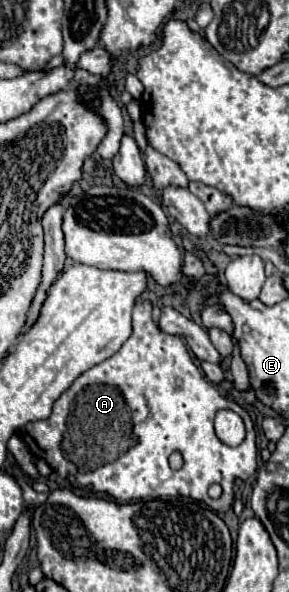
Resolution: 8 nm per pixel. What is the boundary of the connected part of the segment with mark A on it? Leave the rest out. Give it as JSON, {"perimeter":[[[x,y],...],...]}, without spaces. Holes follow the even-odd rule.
{"perimeter":[[[148,300],[138,302],[132,312],[132,336],[124,342],[124,346],[108,360],[82,372],[72,382],[72,386],[54,402],[52,414],[46,420],[28,422],[16,434],[26,442],[32,456],[46,460],[50,468],[58,472],[62,478],[70,480],[72,486],[78,484],[80,488],[90,488],[92,492],[104,492],[122,502],[188,496],[192,500],[208,504],[216,512],[228,512],[234,500],[234,492],[232,492],[234,480],[236,478],[248,480],[256,472],[258,452],[256,452],[256,434],[254,434],[252,420],[244,408],[220,396],[218,390],[208,380],[204,380],[200,368],[192,362],[184,346],[184,340],[180,336],[170,336],[162,332],[158,326],[154,326],[150,314],[152,314],[152,304]],[[222,408],[234,410],[246,424],[246,438],[236,448],[226,446],[222,440],[218,440],[214,432],[214,416]],[[174,450],[180,450],[184,456],[184,466],[180,470],[172,470],[168,466],[168,456]],[[214,482],[218,482],[224,490],[218,500],[208,498],[208,488]]]}

